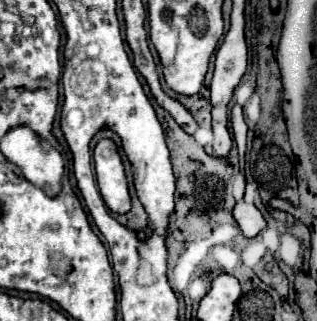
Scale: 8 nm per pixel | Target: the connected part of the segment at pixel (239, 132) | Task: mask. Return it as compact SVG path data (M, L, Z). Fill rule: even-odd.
M236 103L230 111L230 123L232 123L232 133L235 143L237 145L239 153L240 168L244 168L246 159L245 154L247 150L247 135L248 125L244 121L244 115L242 115L242 107Z

